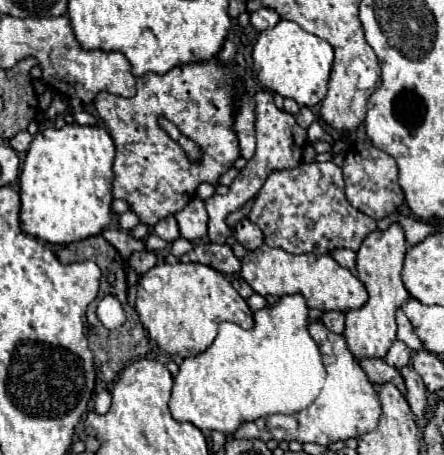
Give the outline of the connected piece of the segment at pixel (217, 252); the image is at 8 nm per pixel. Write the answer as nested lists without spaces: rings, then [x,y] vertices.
[[[204,243],[204,245],[196,245],[190,253],[182,255],[180,261],[194,261],[194,263],[202,263],[208,267],[214,267],[220,273],[238,273],[240,271],[240,259],[232,253],[230,245],[222,243],[222,245],[214,245],[214,243]]]

